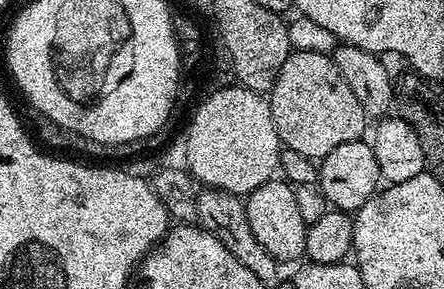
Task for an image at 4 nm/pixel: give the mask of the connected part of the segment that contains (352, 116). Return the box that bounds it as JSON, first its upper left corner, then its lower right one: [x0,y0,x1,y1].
[267,51,366,162]

